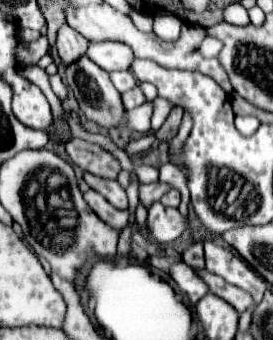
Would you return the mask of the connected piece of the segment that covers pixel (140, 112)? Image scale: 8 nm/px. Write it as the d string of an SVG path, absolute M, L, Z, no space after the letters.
M145 101L143 105L131 109L131 111L125 111L125 127L133 133L149 133L151 131L151 103Z

